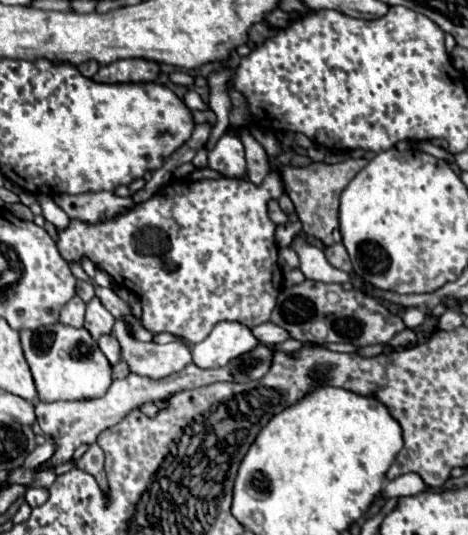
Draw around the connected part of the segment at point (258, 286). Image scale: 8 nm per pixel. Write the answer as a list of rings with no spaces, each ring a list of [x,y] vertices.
[[[277,172],[267,174],[259,186],[249,180],[229,178],[175,180],[147,202],[133,206],[113,220],[95,226],[71,220],[69,228],[59,232],[57,248],[67,262],[79,262],[81,256],[87,256],[95,266],[111,274],[111,278],[121,276],[123,286],[141,298],[143,326],[151,332],[171,332],[197,344],[221,320],[235,320],[255,328],[269,320],[283,282],[277,266],[275,224],[267,214],[269,200],[277,200],[285,192],[281,184]]]

